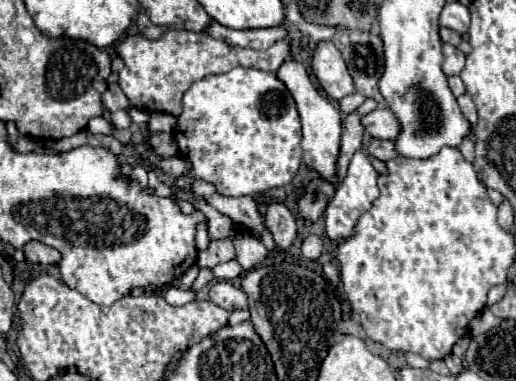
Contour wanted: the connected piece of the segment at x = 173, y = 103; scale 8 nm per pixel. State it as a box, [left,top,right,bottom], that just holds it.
[118,29,292,117]

